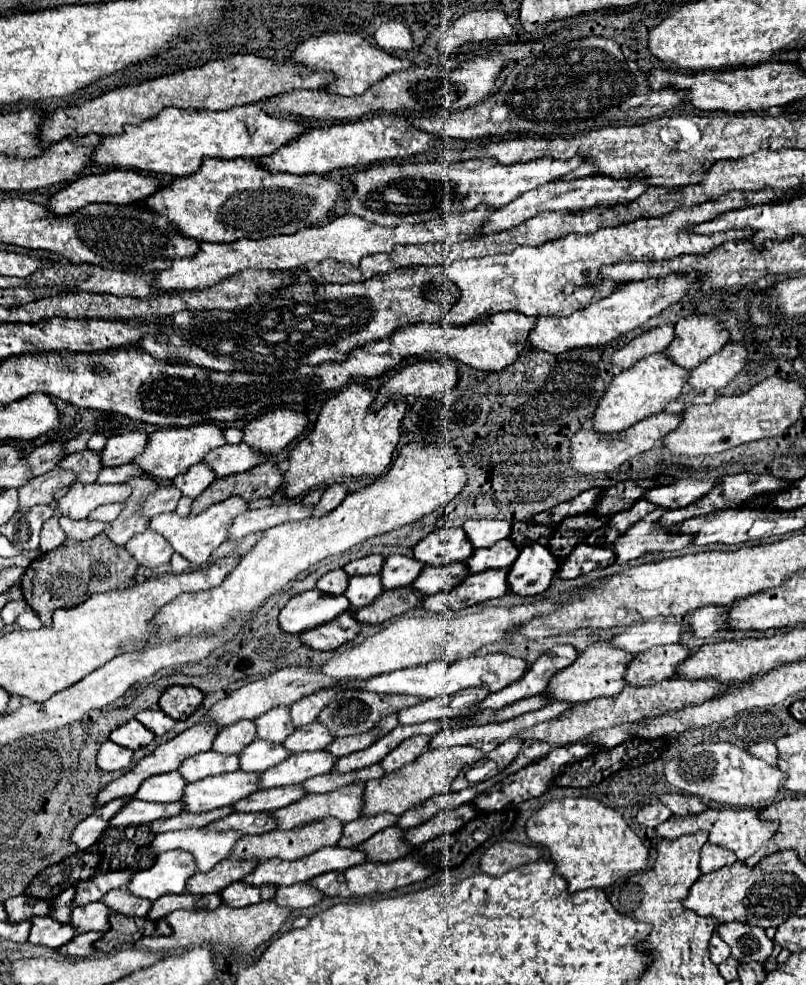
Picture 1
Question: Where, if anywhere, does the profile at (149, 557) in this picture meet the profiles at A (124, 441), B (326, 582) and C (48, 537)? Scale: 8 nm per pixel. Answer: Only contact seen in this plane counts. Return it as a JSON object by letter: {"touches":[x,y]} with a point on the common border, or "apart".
{"A":"apart","B":"apart","C":"apart"}

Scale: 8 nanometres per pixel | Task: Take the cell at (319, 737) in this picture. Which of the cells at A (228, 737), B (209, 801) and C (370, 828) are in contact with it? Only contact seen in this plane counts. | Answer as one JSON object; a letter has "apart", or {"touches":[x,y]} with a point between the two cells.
{"A":"apart","B":"apart","C":"apart"}

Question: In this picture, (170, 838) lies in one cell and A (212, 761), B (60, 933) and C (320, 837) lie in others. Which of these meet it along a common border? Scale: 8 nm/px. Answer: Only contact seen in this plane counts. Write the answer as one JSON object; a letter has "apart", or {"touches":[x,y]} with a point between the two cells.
{"A":"apart","B":"apart","C":{"touches":[234,846]}}

